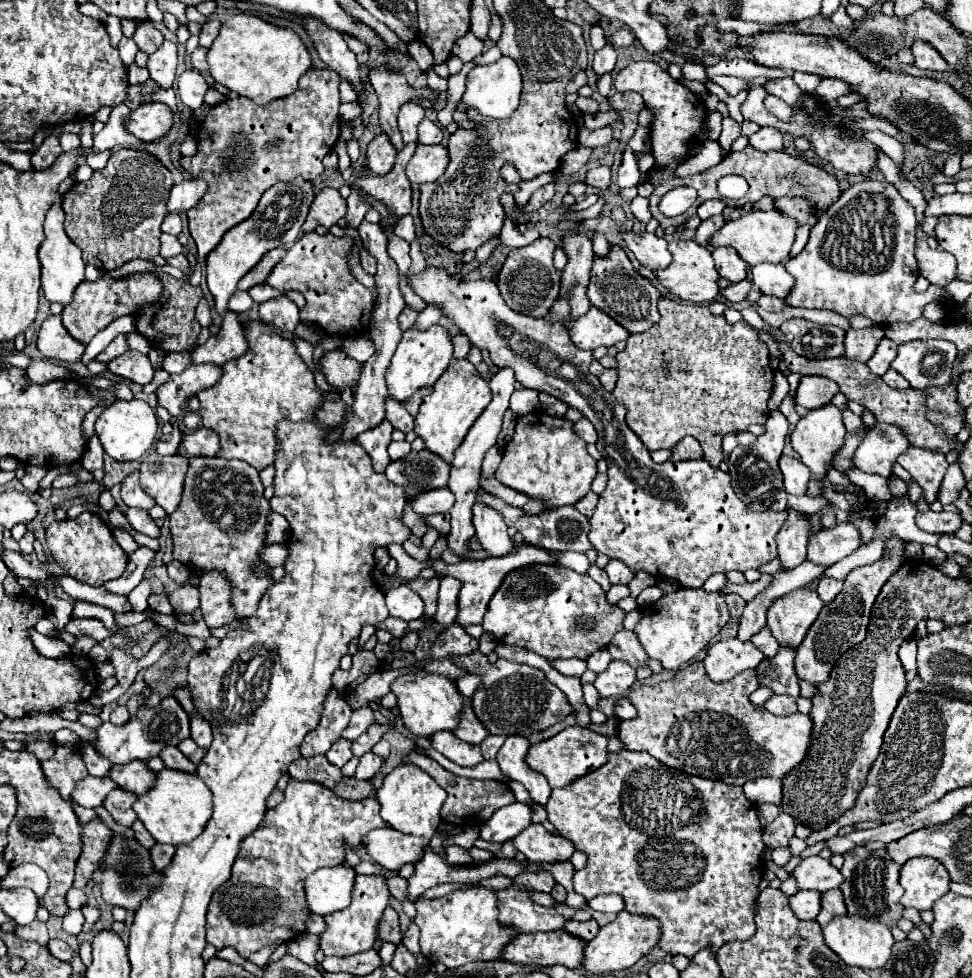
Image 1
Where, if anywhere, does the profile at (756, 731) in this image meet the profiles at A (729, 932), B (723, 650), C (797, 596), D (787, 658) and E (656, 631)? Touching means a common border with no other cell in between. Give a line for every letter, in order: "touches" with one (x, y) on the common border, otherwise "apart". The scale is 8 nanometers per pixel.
A: touches (682, 770)
B: touches (720, 682)
C: apart
D: touches (756, 677)
E: touches (687, 663)

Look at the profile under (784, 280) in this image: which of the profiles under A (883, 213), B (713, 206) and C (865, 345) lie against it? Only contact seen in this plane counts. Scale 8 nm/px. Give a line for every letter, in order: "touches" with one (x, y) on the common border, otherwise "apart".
A: touches (793, 278)
B: apart
C: apart

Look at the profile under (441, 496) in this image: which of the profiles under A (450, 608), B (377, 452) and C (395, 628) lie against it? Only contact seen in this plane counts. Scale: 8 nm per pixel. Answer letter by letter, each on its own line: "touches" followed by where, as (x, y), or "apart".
A: apart
B: apart
C: apart

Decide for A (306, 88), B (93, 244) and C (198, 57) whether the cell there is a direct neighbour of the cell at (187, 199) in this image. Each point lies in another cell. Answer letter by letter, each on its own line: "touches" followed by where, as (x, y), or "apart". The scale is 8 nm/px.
A: touches (204, 194)
B: touches (166, 204)
C: apart

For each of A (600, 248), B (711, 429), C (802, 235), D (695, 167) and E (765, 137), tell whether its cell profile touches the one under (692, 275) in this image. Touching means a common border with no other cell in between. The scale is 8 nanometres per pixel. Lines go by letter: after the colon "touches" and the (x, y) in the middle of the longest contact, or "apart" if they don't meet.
A: apart
B: touches (694, 302)
C: apart
D: apart
E: apart

